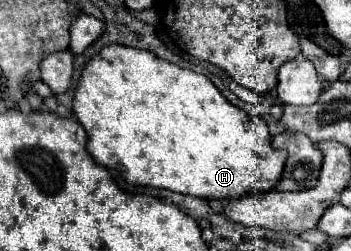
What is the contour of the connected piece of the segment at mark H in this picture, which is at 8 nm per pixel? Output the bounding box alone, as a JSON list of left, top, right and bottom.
[73,44,287,200]

